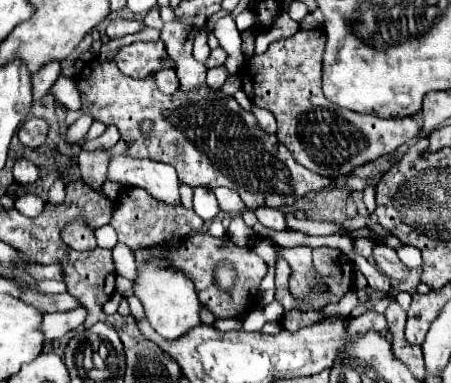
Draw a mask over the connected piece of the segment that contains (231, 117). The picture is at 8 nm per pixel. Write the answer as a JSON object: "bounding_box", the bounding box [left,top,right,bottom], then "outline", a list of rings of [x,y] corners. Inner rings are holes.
{"bounding_box":[77,27,333,209],"outline":[[[145,27],[133,35],[125,35],[121,39],[111,39],[109,43],[105,43],[101,47],[101,55],[99,61],[89,61],[85,63],[85,67],[81,69],[79,77],[77,77],[77,89],[81,95],[81,103],[83,103],[83,113],[91,115],[93,121],[101,121],[105,125],[115,125],[121,133],[121,139],[127,143],[127,151],[125,155],[129,157],[149,157],[153,161],[161,161],[161,163],[169,163],[177,169],[179,181],[189,185],[189,187],[227,187],[233,189],[241,195],[241,199],[245,201],[247,209],[257,209],[257,207],[281,207],[287,209],[291,207],[297,199],[305,197],[311,191],[319,191],[325,187],[333,187],[333,181],[327,177],[321,177],[301,165],[297,165],[297,161],[293,161],[291,153],[285,149],[285,145],[281,145],[277,141],[275,135],[269,135],[265,131],[259,129],[255,115],[241,109],[239,103],[233,97],[221,97],[219,91],[209,91],[207,87],[201,87],[199,91],[193,93],[175,93],[175,95],[163,95],[157,85],[155,85],[155,77],[147,77],[147,79],[131,79],[127,75],[123,75],[115,61],[113,61],[113,53],[125,45],[125,43],[135,43],[135,41],[157,41],[159,39],[159,29],[151,29]],[[143,119],[151,119],[155,123],[155,129],[151,133],[149,139],[143,139],[143,133],[139,129],[139,123]]]}

